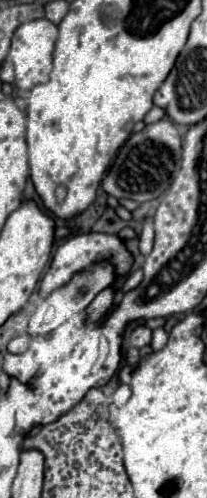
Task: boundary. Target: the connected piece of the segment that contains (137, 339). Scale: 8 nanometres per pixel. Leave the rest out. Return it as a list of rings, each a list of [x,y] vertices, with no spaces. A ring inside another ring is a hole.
[[[138,325],[138,327],[130,333],[130,337],[128,337],[130,345],[132,345],[132,347],[138,347],[138,349],[150,345],[150,339],[152,339],[152,329],[148,329],[148,327],[144,327],[144,325]]]

